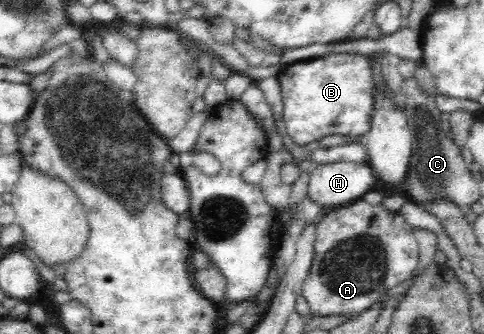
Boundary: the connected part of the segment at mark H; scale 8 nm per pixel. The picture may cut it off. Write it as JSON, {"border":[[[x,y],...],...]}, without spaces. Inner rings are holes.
{"border":[[[336,161],[319,164],[309,175],[308,201],[324,212],[350,204],[374,189],[378,177],[366,163]]]}

